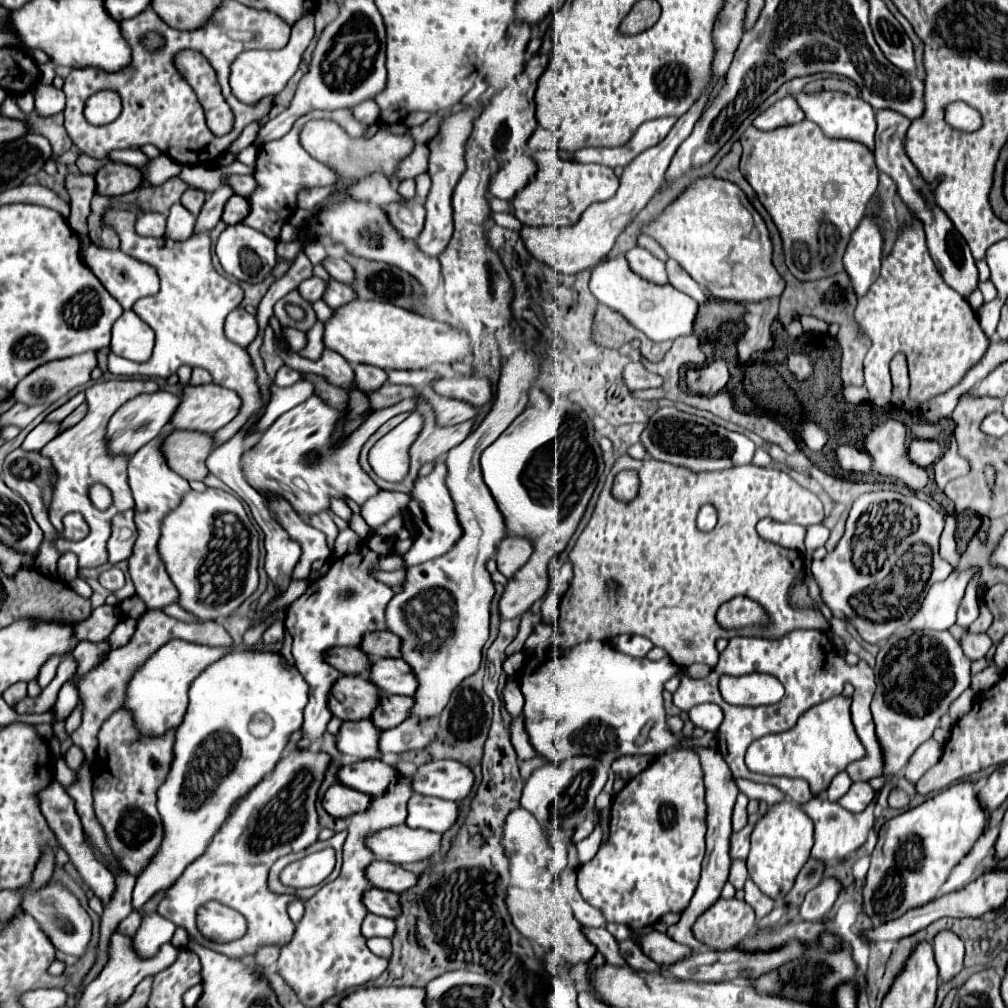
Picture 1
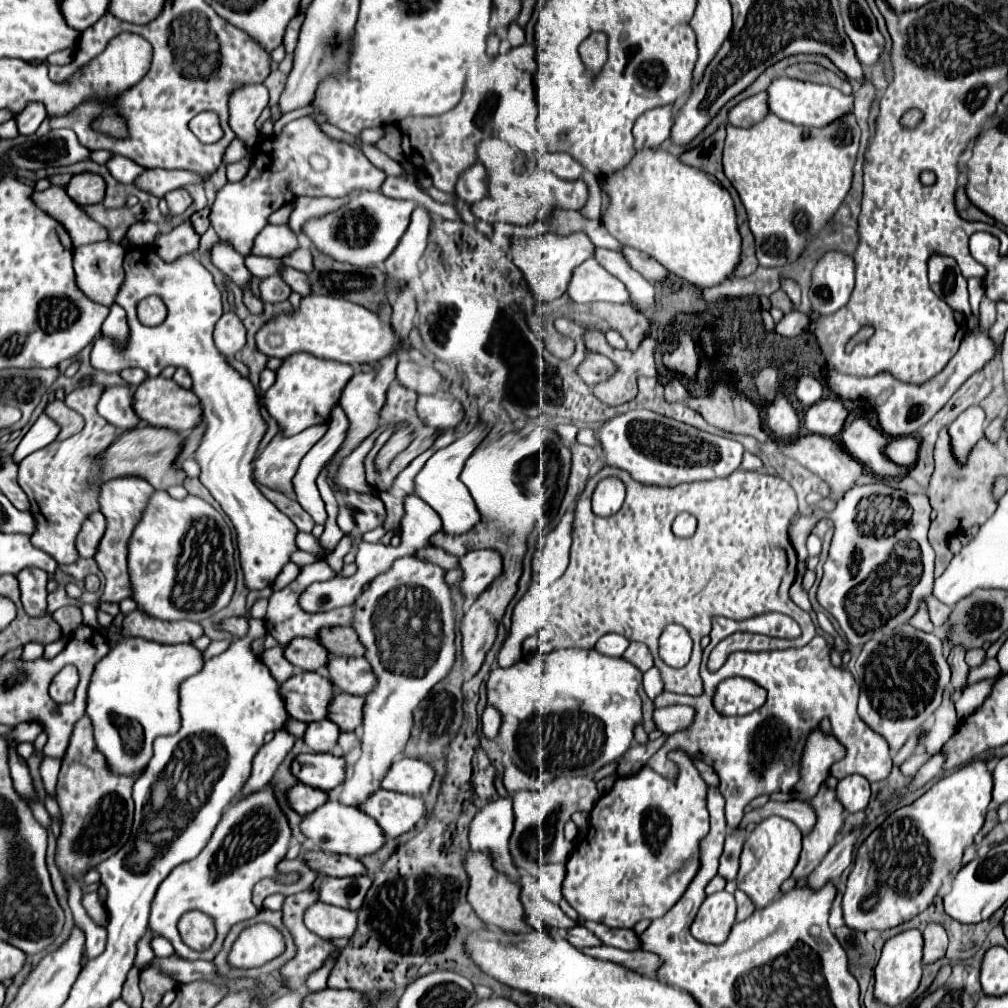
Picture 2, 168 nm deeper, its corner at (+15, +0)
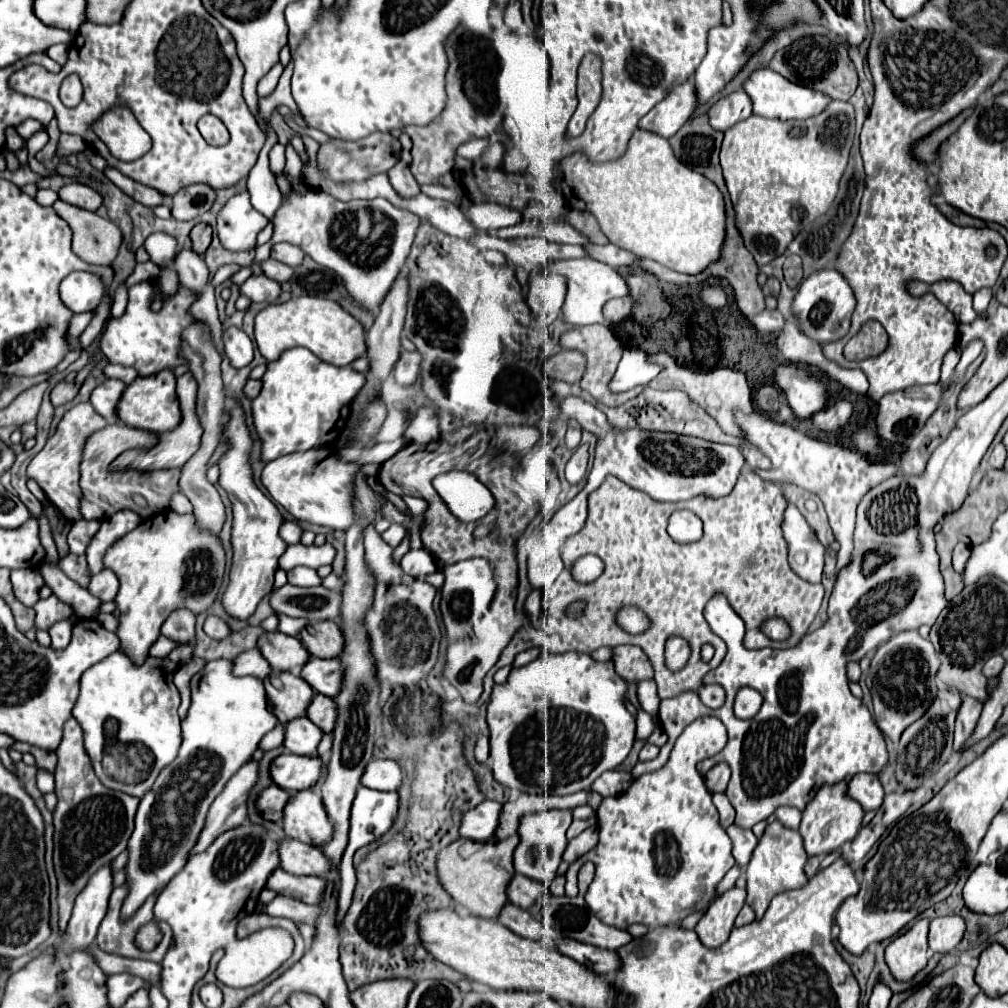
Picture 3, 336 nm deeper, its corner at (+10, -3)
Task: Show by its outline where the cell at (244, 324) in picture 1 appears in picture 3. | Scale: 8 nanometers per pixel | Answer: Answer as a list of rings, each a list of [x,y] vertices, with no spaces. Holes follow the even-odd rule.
[[[227,327],[223,333],[225,353],[233,367],[245,367],[253,361],[253,341],[247,337],[247,333],[241,327]]]

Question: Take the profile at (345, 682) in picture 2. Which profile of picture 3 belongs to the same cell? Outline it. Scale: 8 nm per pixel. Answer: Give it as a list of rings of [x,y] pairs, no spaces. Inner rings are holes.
[[[311,657],[305,663],[301,677],[307,679],[307,683],[315,687],[317,693],[335,697],[343,689],[343,663],[339,659]]]

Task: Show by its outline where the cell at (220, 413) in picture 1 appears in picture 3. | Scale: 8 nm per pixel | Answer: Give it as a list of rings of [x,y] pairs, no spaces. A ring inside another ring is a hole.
[[[161,371],[157,375],[137,377],[131,385],[127,385],[127,389],[123,391],[121,403],[117,407],[117,417],[119,417],[119,421],[123,421],[131,427],[153,431],[153,433],[173,431],[173,427],[179,427],[181,407],[179,407],[177,395],[175,395],[175,375],[173,375],[173,371]]]

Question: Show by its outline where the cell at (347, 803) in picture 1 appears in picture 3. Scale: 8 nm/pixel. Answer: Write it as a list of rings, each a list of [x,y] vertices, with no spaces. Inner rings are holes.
[[[271,785],[261,793],[261,797],[257,801],[257,807],[259,807],[259,811],[263,811],[265,819],[281,821],[283,819],[283,809],[289,803],[289,799],[291,799],[291,795],[287,791],[283,791],[277,785]]]

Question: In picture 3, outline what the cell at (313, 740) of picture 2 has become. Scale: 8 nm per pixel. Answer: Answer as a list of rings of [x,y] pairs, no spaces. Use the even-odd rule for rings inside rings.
[[[293,719],[293,723],[285,725],[285,741],[283,747],[289,753],[297,755],[313,755],[321,743],[323,731],[309,719]]]

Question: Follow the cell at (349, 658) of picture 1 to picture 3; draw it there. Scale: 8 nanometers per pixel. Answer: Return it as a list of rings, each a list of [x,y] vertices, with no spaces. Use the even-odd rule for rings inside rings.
[[[263,633],[259,639],[259,651],[265,655],[273,669],[299,671],[309,661],[309,651],[297,637],[275,633]]]

